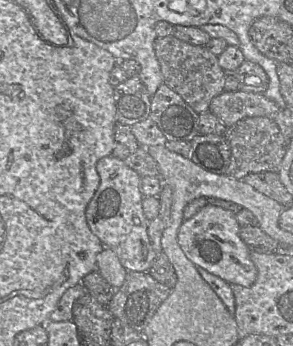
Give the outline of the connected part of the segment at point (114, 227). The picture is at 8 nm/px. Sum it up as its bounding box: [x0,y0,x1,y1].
[86,155,156,272]

